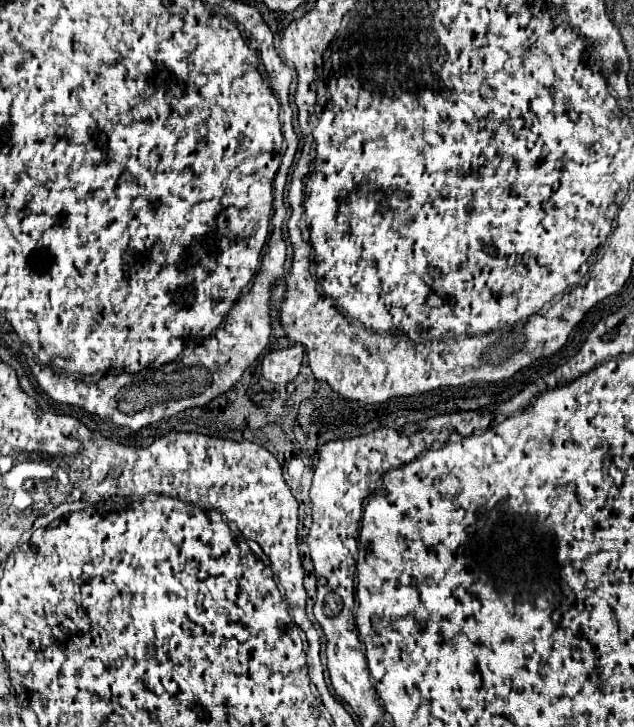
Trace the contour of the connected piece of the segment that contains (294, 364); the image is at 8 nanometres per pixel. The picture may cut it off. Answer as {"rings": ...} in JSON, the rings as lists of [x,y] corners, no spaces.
{"rings":[[[300,345],[270,351],[262,361],[262,375],[274,385],[290,383],[296,379],[302,367],[302,355],[304,355],[304,349]]]}

